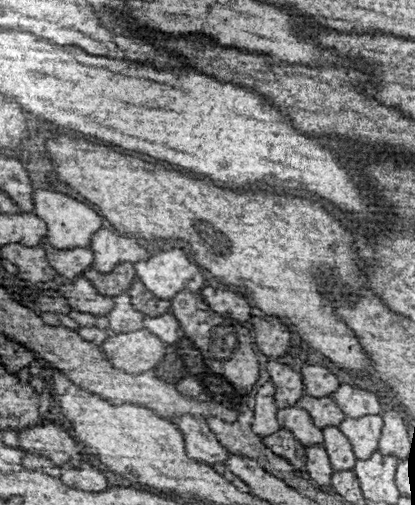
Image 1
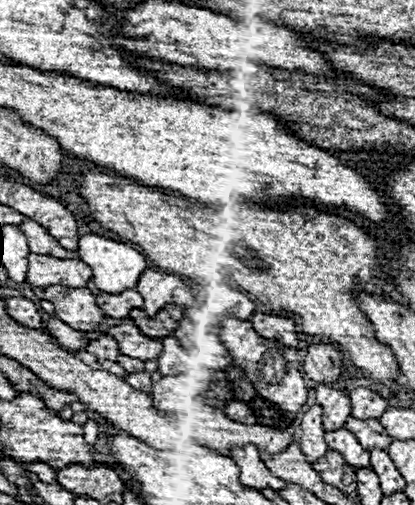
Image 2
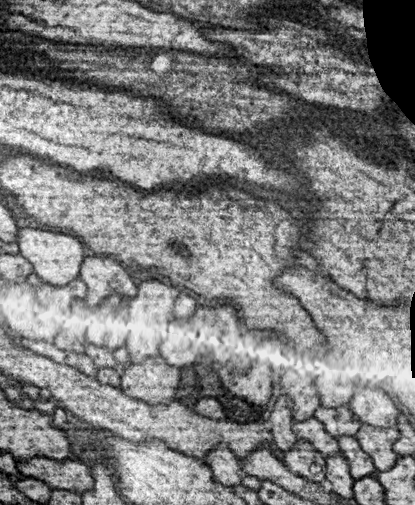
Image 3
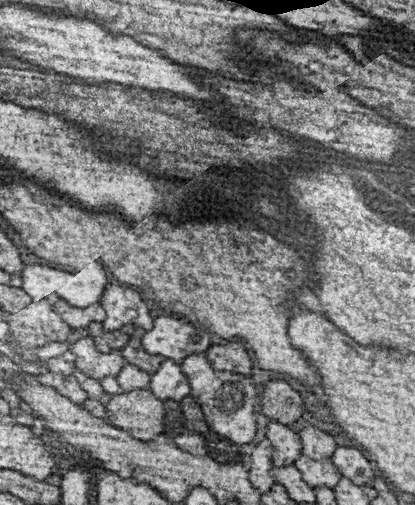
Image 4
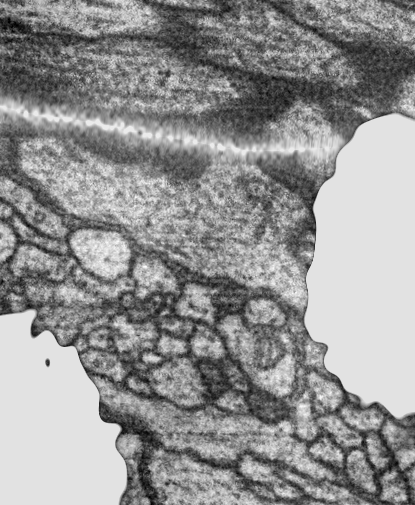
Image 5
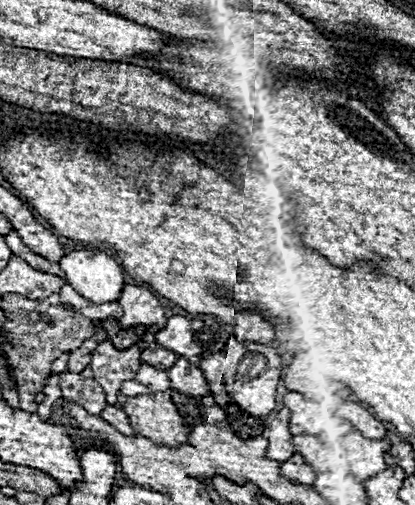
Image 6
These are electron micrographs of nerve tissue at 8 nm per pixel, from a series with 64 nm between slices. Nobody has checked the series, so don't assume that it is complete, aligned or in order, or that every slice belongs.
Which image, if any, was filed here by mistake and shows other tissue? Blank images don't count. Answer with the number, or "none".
none

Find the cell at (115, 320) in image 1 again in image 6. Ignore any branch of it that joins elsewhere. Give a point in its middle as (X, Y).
(156, 380)

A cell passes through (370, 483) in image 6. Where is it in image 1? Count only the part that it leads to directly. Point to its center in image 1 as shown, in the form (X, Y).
(377, 475)

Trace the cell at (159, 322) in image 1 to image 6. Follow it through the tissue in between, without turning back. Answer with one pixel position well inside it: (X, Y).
(186, 378)

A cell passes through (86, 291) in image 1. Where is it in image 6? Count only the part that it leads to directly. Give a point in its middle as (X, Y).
(111, 367)

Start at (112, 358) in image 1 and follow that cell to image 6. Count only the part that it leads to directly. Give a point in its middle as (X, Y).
(155, 417)

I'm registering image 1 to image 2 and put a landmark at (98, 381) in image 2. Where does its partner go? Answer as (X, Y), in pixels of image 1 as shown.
(54, 340)

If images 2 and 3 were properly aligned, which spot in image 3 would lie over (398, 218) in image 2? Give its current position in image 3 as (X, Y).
(331, 203)

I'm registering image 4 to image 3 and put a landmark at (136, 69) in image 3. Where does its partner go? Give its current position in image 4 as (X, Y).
(157, 116)

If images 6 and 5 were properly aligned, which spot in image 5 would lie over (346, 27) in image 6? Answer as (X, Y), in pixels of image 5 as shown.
(320, 20)

